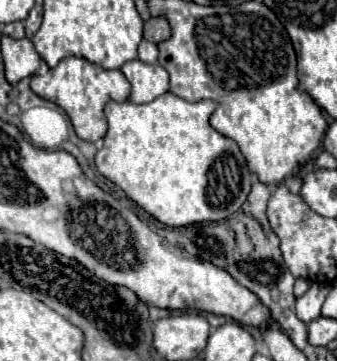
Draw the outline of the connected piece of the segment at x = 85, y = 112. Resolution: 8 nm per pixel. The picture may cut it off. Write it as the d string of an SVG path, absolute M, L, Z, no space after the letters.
M67 56L47 74L31 76L31 90L37 96L61 106L71 118L71 124L81 140L97 142L107 132L107 120L103 114L105 104L109 100L127 100L131 92L131 84L127 82L121 70L105 70L85 58Z

